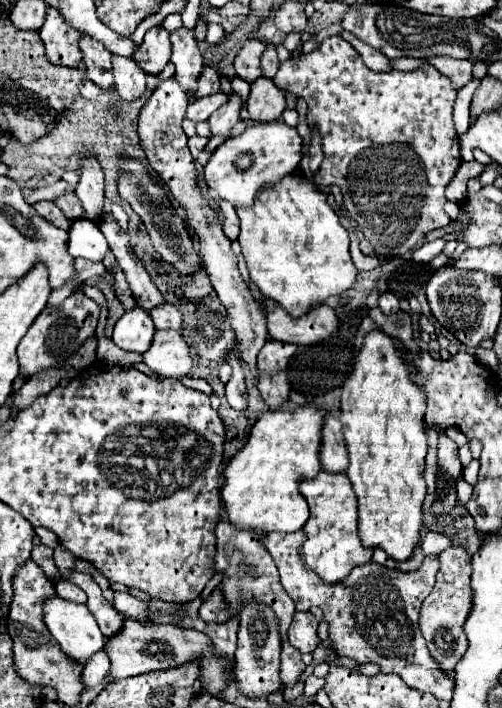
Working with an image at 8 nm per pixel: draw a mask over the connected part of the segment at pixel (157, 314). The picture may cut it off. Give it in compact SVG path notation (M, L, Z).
M164 304L162 308L154 308L154 312L150 312L152 320L154 320L154 326L158 330L176 330L176 332L182 332L182 314L178 312L176 306L172 304Z

